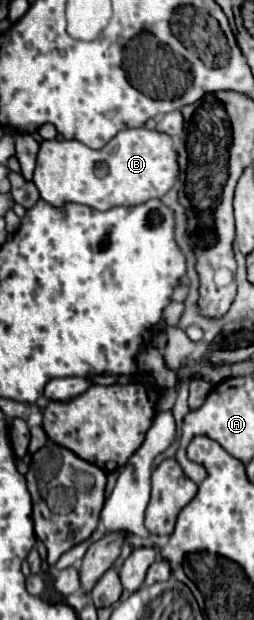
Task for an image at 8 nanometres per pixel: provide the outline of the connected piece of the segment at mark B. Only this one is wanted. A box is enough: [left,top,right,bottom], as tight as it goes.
[33,129,177,211]

